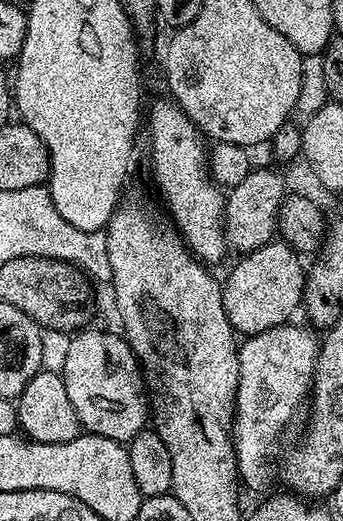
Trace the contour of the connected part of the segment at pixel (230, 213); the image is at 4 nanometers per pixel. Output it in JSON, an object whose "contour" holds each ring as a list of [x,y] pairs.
{"contour":[[[253,167],[246,174],[242,182],[229,187],[224,201],[224,235],[233,249],[237,248],[237,253],[247,254],[266,246],[277,235],[276,219],[280,213],[280,207],[284,201],[286,189],[284,189],[284,180],[272,168]]]}

